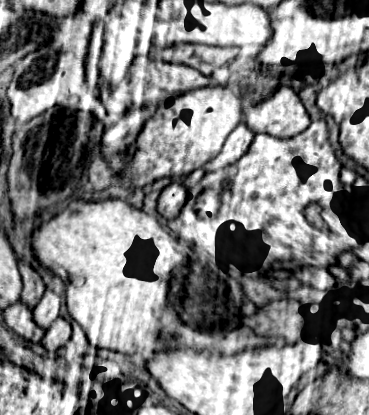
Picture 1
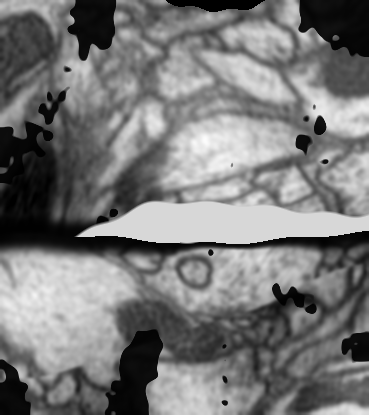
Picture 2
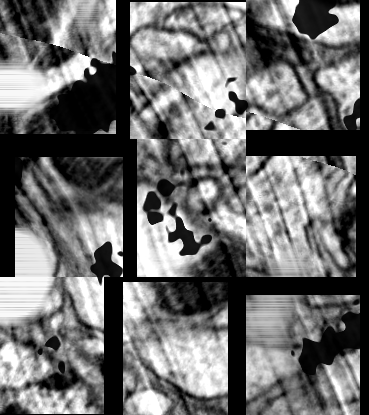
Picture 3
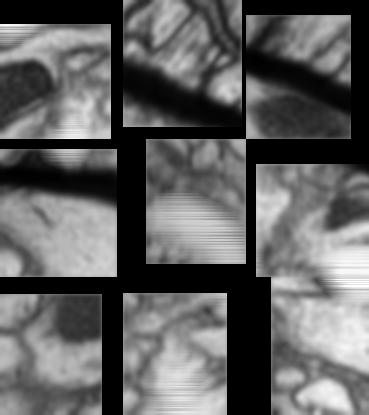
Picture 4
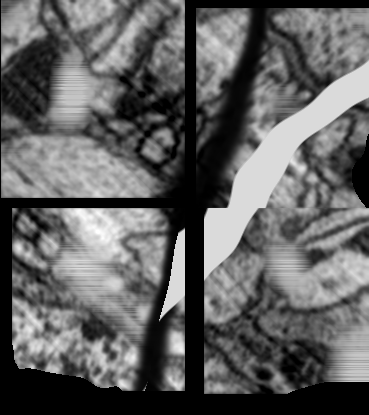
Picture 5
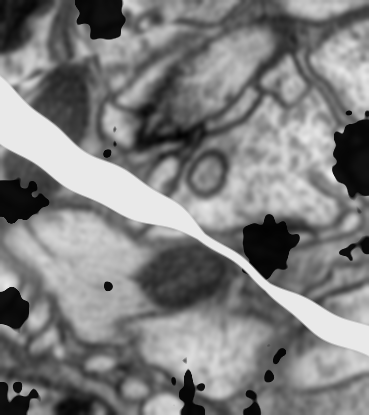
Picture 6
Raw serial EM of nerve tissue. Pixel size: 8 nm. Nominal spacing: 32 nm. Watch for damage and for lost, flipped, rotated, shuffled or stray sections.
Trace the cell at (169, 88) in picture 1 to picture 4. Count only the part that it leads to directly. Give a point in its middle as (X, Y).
(77, 113)

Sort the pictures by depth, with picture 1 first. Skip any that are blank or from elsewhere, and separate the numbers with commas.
1, 3, 6, 5, 4, 2

